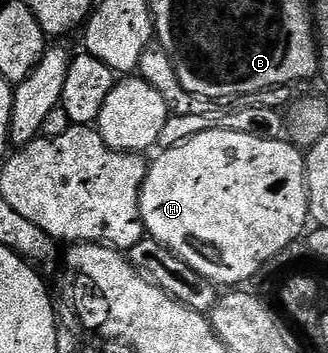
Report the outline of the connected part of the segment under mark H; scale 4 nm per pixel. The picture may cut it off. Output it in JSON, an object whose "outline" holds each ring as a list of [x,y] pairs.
{"outline":[[[225,128],[206,130],[206,134],[198,134],[190,138],[184,144],[173,148],[165,148],[159,153],[161,156],[149,163],[148,173],[144,179],[144,185],[140,188],[140,216],[144,220],[144,231],[151,239],[157,240],[162,246],[166,246],[186,266],[198,270],[202,278],[212,281],[217,286],[244,286],[251,276],[256,276],[267,269],[268,263],[274,259],[286,246],[290,246],[295,240],[305,235],[310,224],[308,210],[308,173],[306,171],[306,156],[301,149],[287,139],[271,140],[270,138],[254,138],[254,134],[242,134]]]}

